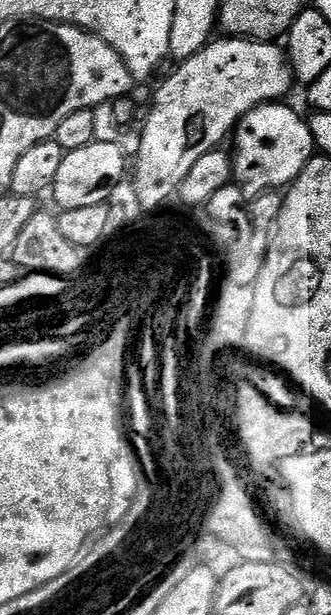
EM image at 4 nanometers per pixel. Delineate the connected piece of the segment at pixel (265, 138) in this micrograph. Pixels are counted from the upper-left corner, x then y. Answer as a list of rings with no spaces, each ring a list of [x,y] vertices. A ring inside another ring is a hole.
[[[278,100],[257,106],[247,112],[247,116],[236,126],[232,135],[232,177],[246,191],[253,190],[254,195],[277,192],[292,186],[299,172],[303,172],[305,163],[314,157],[315,147],[308,121],[304,117],[301,119],[285,104]]]

